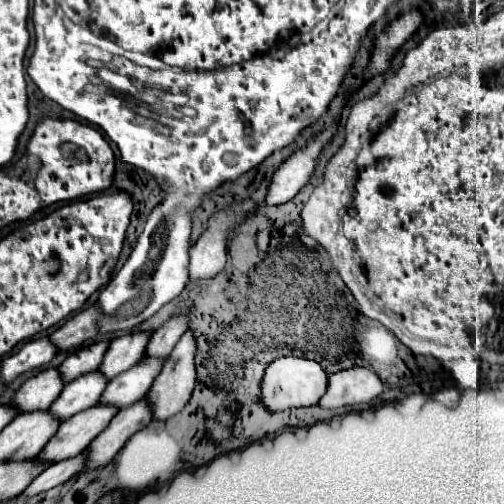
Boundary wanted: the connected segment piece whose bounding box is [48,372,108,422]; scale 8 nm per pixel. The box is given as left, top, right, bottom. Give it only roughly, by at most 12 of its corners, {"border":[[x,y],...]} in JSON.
{"border":[[98,372],[64,386],[48,412],[64,422],[94,406],[108,380]]}

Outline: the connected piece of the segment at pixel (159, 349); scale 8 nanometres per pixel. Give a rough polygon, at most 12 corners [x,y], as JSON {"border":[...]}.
{"border":[[170,318],[150,336],[144,358],[166,358],[186,318]]}

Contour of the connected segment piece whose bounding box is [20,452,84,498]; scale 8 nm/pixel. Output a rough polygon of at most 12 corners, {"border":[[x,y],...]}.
{"border":[[84,452],[50,466],[20,496],[46,492],[68,482],[84,462]]}

